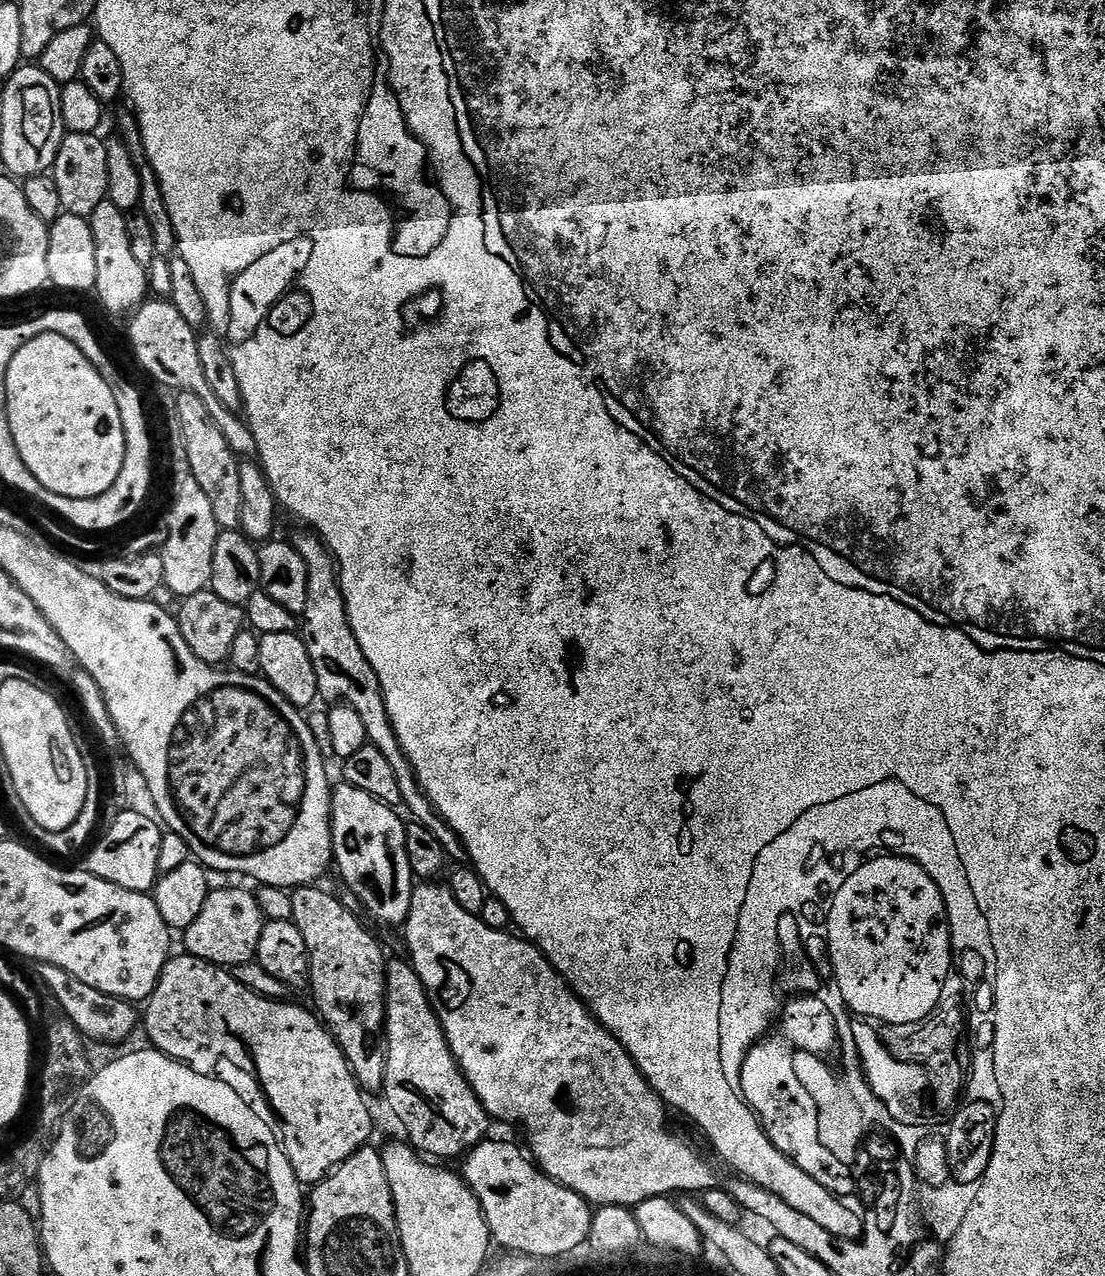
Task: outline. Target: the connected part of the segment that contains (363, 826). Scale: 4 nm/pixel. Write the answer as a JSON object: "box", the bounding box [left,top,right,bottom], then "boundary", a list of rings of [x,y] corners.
{"box":[332,782,414,926],"boundary":[[[343,782],[332,788],[332,854],[335,867],[340,867],[339,879],[343,887],[358,896],[361,909],[369,912],[380,924],[402,926],[410,914],[410,898],[414,877],[410,870],[410,858],[406,858],[405,821],[400,821],[400,812],[388,808],[378,798],[370,798],[362,790]]]}

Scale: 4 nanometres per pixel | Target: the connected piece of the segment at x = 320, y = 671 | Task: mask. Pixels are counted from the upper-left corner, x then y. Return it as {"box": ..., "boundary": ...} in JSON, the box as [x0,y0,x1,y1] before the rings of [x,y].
{"box":[290,531,466,861],"boundary":[[[300,531],[304,532],[298,533],[294,538],[291,537],[290,543],[293,550],[302,558],[302,562],[306,564],[308,571],[306,606],[302,613],[302,635],[306,650],[310,654],[310,662],[314,666],[319,699],[329,700],[327,703],[332,706],[347,706],[350,710],[354,710],[354,714],[358,714],[358,718],[362,718],[362,723],[366,726],[368,743],[382,750],[386,762],[394,766],[394,778],[398,778],[400,799],[403,807],[405,809],[408,807],[408,812],[412,815],[411,819],[415,823],[426,826],[426,830],[430,830],[430,834],[434,834],[434,838],[442,842],[444,855],[449,861],[463,861],[466,856],[464,845],[461,844],[456,831],[443,820],[436,811],[436,807],[428,801],[428,795],[423,792],[416,781],[416,772],[410,766],[394,734],[394,726],[388,717],[378,678],[370,662],[366,662],[366,654],[362,654],[362,646],[358,646],[358,638],[354,638],[354,630],[348,621],[332,553],[328,551],[328,547],[315,532]]]}

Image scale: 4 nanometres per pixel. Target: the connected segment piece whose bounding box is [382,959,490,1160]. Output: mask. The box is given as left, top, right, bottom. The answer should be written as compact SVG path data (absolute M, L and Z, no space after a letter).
M389 959L386 964L384 982L384 1036L386 1037L386 1074L382 1096L388 1099L388 1108L400 1119L407 1143L417 1153L428 1158L441 1156L444 1160L463 1157L472 1151L481 1140L489 1135L490 1117L482 1102L474 1094L464 1073L450 1050L448 1039L440 1025L436 1012L428 1003L422 982L407 959Z

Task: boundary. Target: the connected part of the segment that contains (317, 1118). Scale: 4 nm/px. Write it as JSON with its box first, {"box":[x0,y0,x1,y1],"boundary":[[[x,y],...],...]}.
{"box":[142,954,372,1186],"boundary":[[[187,954],[173,955],[166,962],[166,966],[162,970],[162,974],[156,983],[156,989],[152,991],[152,995],[146,1001],[146,1007],[142,1012],[142,1028],[148,1031],[151,1047],[158,1052],[165,1052],[172,1060],[178,1060],[182,1064],[188,1065],[198,1074],[203,1076],[211,1076],[216,1072],[215,1068],[219,1066],[223,1060],[233,1064],[234,1067],[246,1072],[253,1072],[256,1080],[260,1083],[260,1092],[264,1095],[266,1103],[272,1107],[272,1112],[276,1115],[275,1123],[278,1125],[278,1139],[284,1149],[286,1158],[290,1162],[290,1166],[294,1170],[294,1174],[300,1180],[301,1185],[315,1186],[328,1177],[329,1172],[333,1168],[337,1168],[342,1162],[346,1162],[346,1158],[350,1158],[357,1152],[359,1148],[365,1147],[369,1143],[368,1140],[372,1136],[372,1112],[368,1109],[365,1093],[359,1084],[356,1083],[356,1076],[349,1066],[344,1052],[336,1044],[336,1039],[332,1037],[332,1033],[324,1027],[323,1023],[311,1011],[307,1012],[304,1008],[299,1008],[296,1004],[288,1004],[289,1002],[281,1002],[278,1000],[267,1000],[264,996],[254,994],[246,986],[242,986],[237,982],[235,975],[227,968],[220,968],[216,964],[208,964],[205,960],[199,960]]]}

